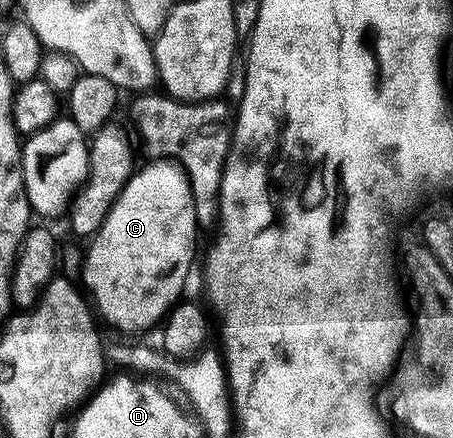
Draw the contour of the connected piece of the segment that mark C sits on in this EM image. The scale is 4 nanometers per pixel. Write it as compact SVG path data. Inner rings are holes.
M155 160L142 170L136 169L117 196L109 216L90 239L91 247L83 258L82 289L94 313L111 326L135 334L138 330L158 327L165 315L180 301L179 293L191 274L191 261L195 258L195 201L191 182L183 167L170 160Z

